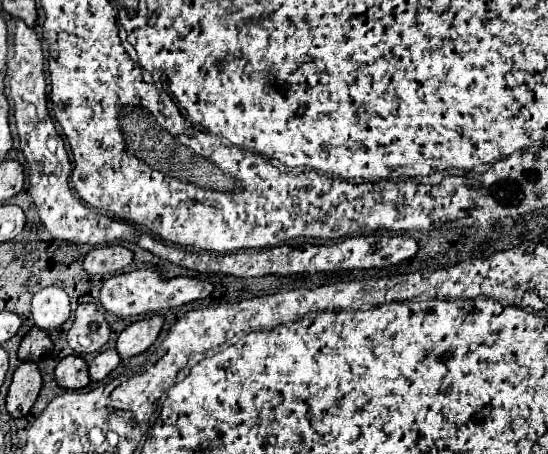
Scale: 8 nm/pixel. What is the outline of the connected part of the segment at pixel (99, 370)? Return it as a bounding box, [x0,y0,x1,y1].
[90,349,120,381]

